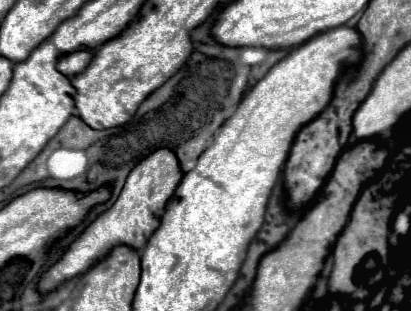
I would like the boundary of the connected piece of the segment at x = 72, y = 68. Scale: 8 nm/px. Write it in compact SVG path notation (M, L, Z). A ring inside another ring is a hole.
M80 47L78 51L72 51L68 55L60 55L60 59L56 63L56 69L66 77L74 77L74 75L82 73L84 67L88 67L88 63L92 61L92 55L94 55L92 49Z

